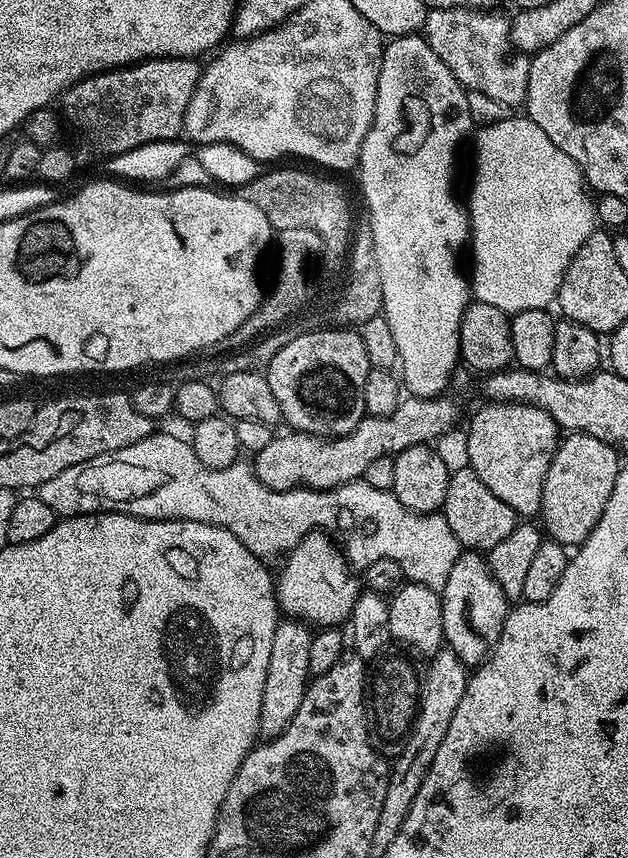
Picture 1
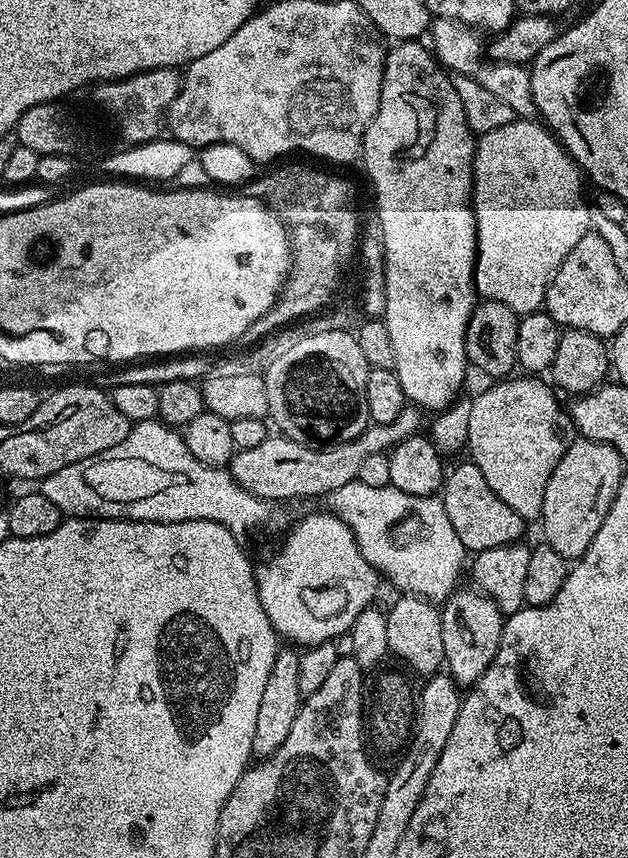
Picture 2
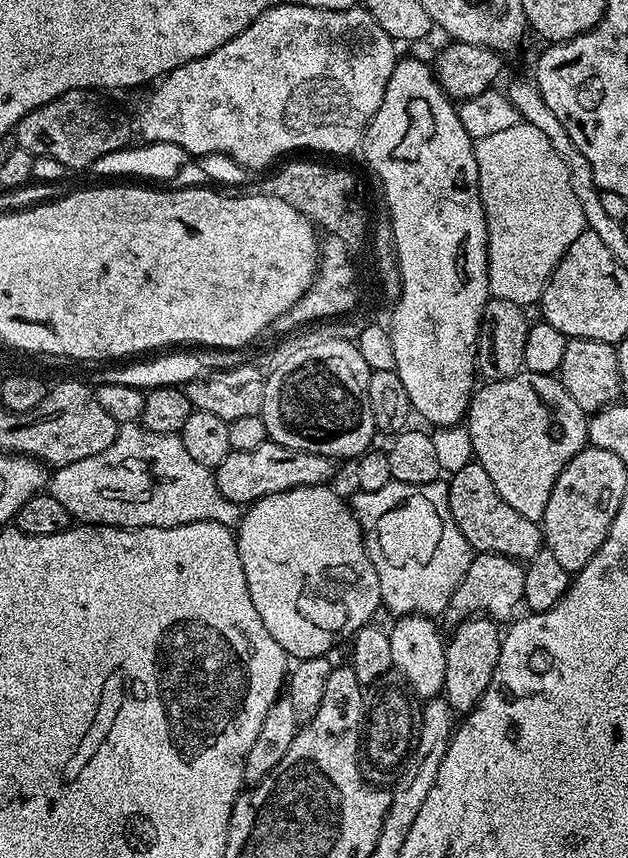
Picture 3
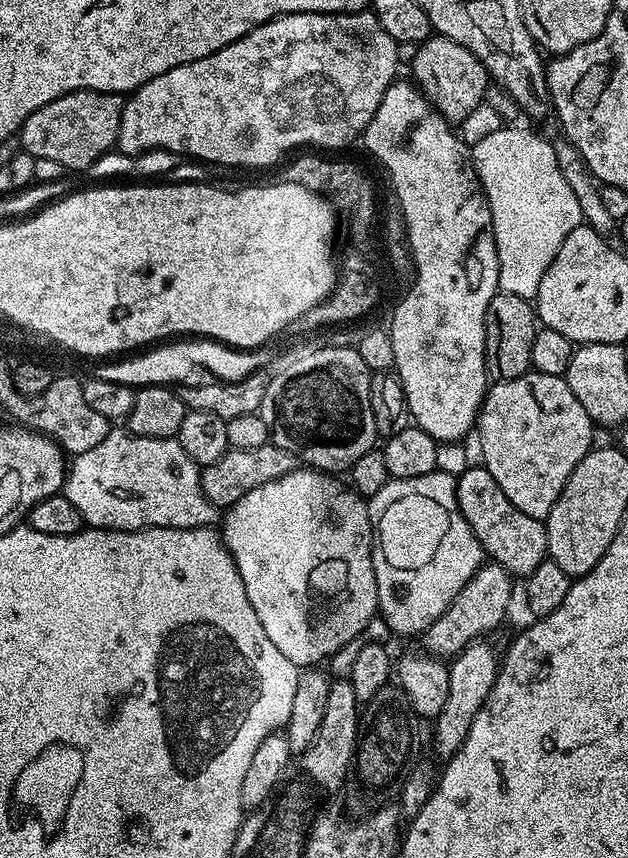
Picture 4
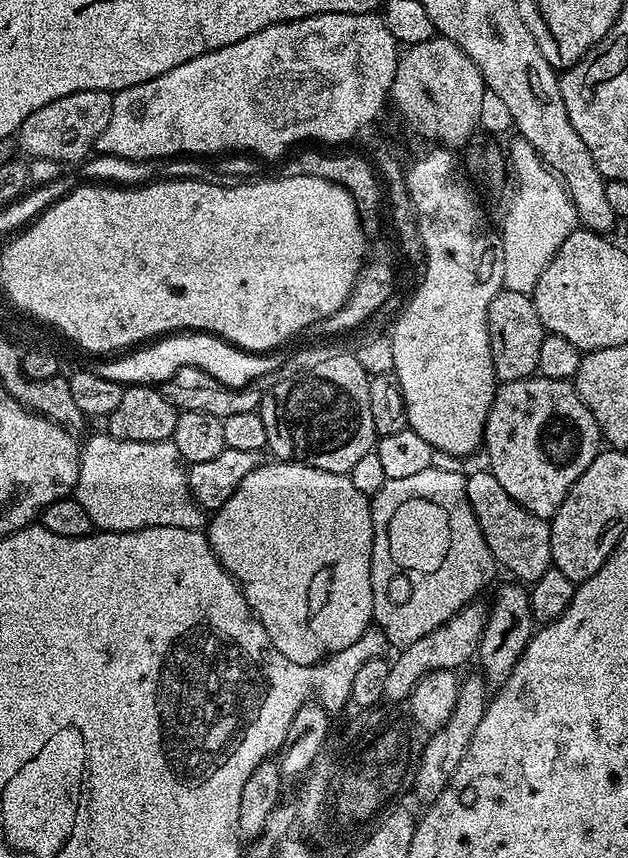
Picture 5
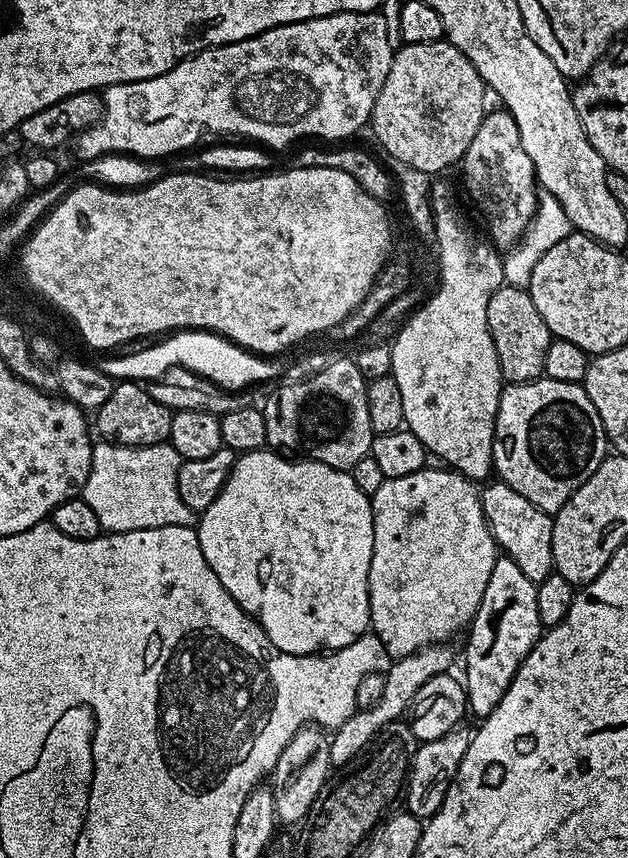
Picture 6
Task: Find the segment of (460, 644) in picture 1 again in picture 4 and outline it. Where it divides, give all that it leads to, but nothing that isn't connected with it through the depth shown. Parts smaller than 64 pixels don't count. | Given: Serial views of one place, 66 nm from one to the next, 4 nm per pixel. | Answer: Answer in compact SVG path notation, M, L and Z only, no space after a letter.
M477 642L466 646L460 653L451 657L448 664L450 674L450 694L446 694L446 706L442 706L440 715L435 717L436 752L441 761L446 762L466 742L466 734L470 734L470 726L474 726L474 718L478 718L478 710L486 702L490 690L496 681L498 671L498 652L488 642Z

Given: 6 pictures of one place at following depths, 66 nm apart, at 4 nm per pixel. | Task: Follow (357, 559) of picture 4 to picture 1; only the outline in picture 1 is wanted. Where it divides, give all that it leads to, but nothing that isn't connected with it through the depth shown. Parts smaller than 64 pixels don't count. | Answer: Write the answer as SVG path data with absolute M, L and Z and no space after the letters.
M317 530L308 533L308 537L292 549L283 561L284 569L280 576L278 572L275 581L279 611L317 629L335 628L344 624L352 615L354 602L362 591L361 581L352 577L353 569L341 545L331 535L323 536L322 532Z

